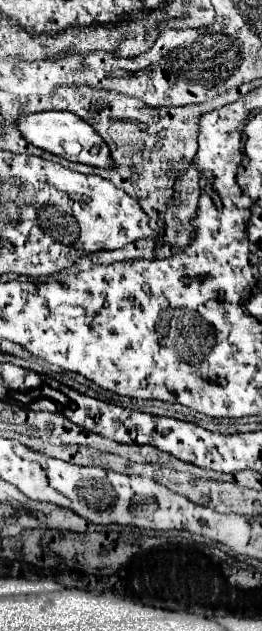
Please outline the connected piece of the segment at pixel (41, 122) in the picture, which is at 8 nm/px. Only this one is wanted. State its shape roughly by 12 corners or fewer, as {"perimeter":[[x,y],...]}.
{"perimeter":[[70,112],[28,114],[20,136],[72,162],[112,168],[108,146]]}

